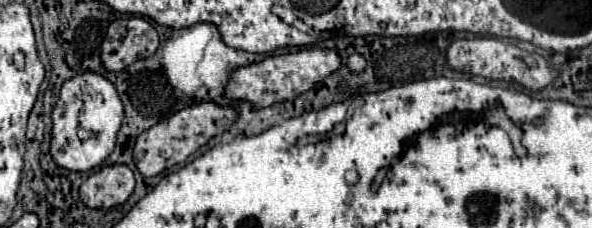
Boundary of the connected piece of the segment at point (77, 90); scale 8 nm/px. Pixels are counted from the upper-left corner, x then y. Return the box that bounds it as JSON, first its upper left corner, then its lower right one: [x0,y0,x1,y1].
[50,73,124,171]

